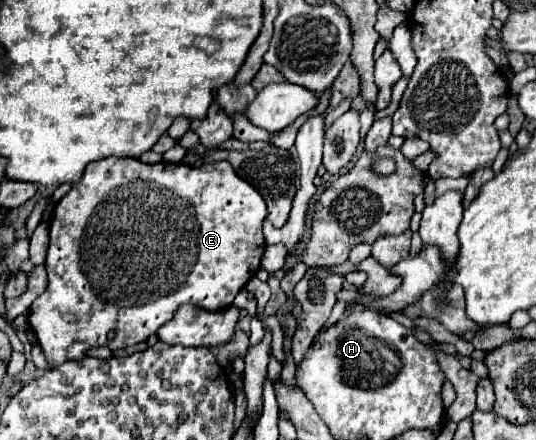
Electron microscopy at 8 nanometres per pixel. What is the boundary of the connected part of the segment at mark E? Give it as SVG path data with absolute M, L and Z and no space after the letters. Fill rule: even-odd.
M107 157L95 163L89 163L85 167L85 173L79 183L73 185L73 189L57 203L53 217L51 217L51 243L47 249L45 269L49 275L49 287L45 293L41 293L31 309L29 309L29 325L47 357L49 367L57 367L69 359L83 359L85 351L89 347L109 347L111 351L123 349L127 345L137 345L141 341L147 341L149 335L153 335L163 323L167 323L175 309L183 303L193 303L197 307L203 307L207 311L219 311L233 303L235 295L245 287L245 283L257 273L261 265L261 257L265 251L265 239L263 239L263 219L267 215L267 205L261 199L261 195L245 183L229 163L203 163L201 167L189 167L183 163L139 163L139 159L117 159ZM115 331L115 337L109 341L107 333Z

